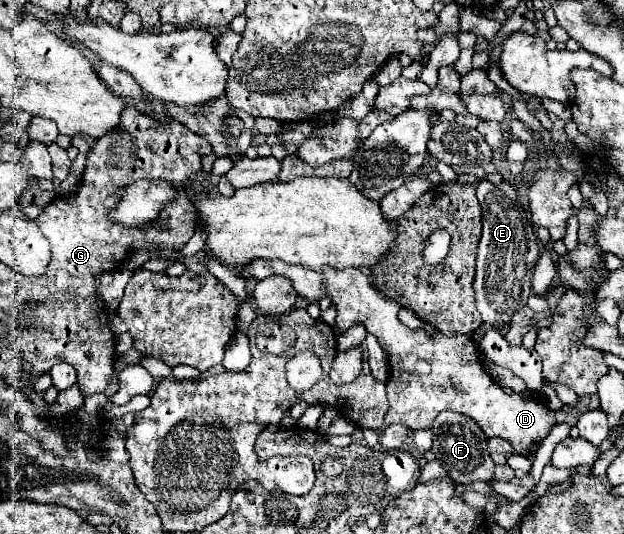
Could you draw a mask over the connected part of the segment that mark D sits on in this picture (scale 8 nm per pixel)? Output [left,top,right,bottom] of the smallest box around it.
[322,269,556,457]

